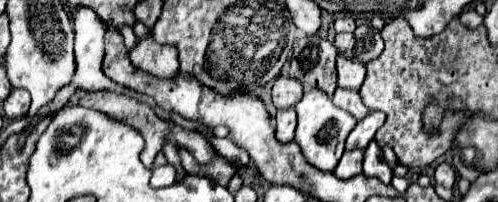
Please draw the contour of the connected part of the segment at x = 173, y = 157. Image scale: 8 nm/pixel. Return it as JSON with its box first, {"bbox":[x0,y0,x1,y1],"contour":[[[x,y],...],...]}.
{"bbox":[163,142,185,180],"contour":[[[167,142],[167,146],[163,148],[163,152],[165,152],[165,158],[167,158],[167,162],[169,162],[169,164],[173,164],[173,166],[177,168],[177,172],[179,172],[177,180],[181,180],[185,174],[183,174],[183,168],[181,168],[181,158],[179,158],[179,154],[177,154],[175,146],[171,146],[171,142]]]}

